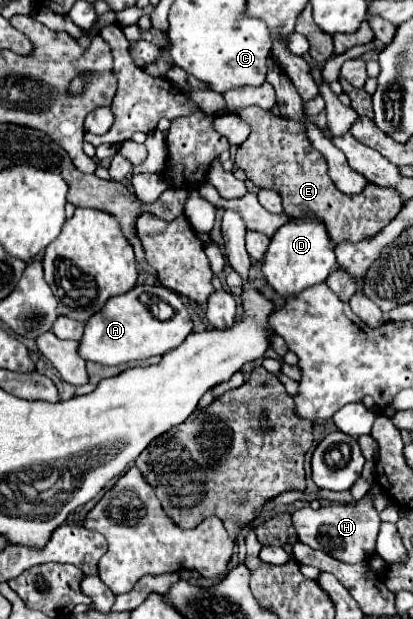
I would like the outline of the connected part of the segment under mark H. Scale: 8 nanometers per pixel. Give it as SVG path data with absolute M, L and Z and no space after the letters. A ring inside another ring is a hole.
M379 485L371 487L371 493L367 493L357 505L327 505L317 511L311 507L299 509L293 513L293 525L299 535L299 541L329 553L331 557L343 561L343 563L365 563L369 561L371 553L375 553L375 539L379 531L379 513L373 507L373 497L379 493Z

